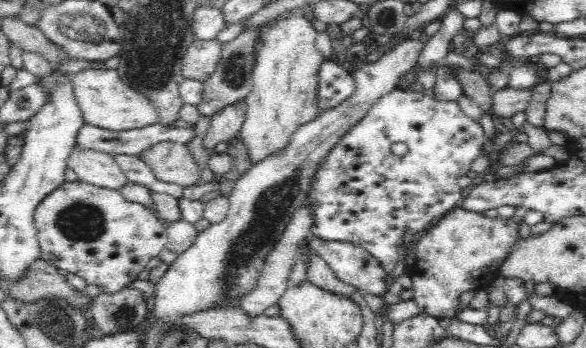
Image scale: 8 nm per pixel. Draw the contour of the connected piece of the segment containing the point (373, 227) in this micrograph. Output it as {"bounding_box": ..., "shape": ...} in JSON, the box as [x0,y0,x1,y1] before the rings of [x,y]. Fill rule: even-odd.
{"bounding_box":[308,89,486,273],"shape":[[[394,89],[374,103],[366,117],[350,129],[318,169],[308,193],[314,214],[312,236],[326,241],[350,241],[366,249],[390,273],[398,261],[396,242],[404,231],[409,229],[418,236],[454,210],[464,191],[456,179],[468,175],[472,163],[486,152],[482,127],[464,113],[457,100],[448,101],[438,99],[434,94]],[[398,142],[408,146],[408,152],[402,156],[392,154],[390,150],[392,143]]]}

